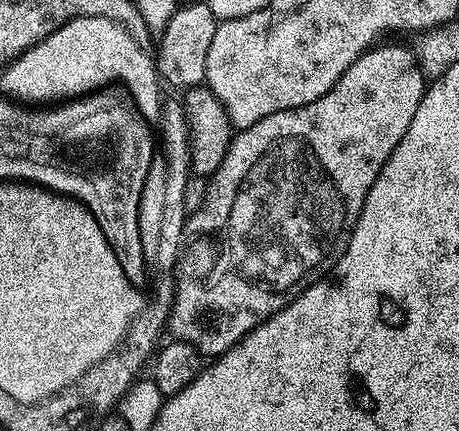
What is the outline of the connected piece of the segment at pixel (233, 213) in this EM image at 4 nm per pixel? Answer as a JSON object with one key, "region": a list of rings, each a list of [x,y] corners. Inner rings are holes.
{"region":[[[386,44],[383,48],[371,47],[344,70],[344,74],[316,102],[308,102],[308,106],[280,110],[276,114],[268,114],[268,118],[260,118],[252,126],[241,129],[231,139],[228,154],[224,154],[224,162],[209,177],[204,194],[203,204],[195,212],[185,217],[182,226],[182,244],[178,247],[178,260],[174,268],[174,304],[171,306],[168,321],[169,335],[175,340],[188,342],[203,357],[217,358],[226,352],[238,340],[242,340],[256,326],[260,326],[272,314],[276,314],[285,304],[294,300],[305,288],[323,279],[333,269],[344,253],[350,241],[352,230],[360,218],[360,210],[364,206],[364,198],[368,198],[368,190],[372,190],[372,182],[382,173],[392,150],[404,138],[408,126],[412,126],[412,118],[416,115],[416,106],[420,106],[422,93],[428,84],[422,75],[418,57],[413,51],[401,48],[398,44]]]}

